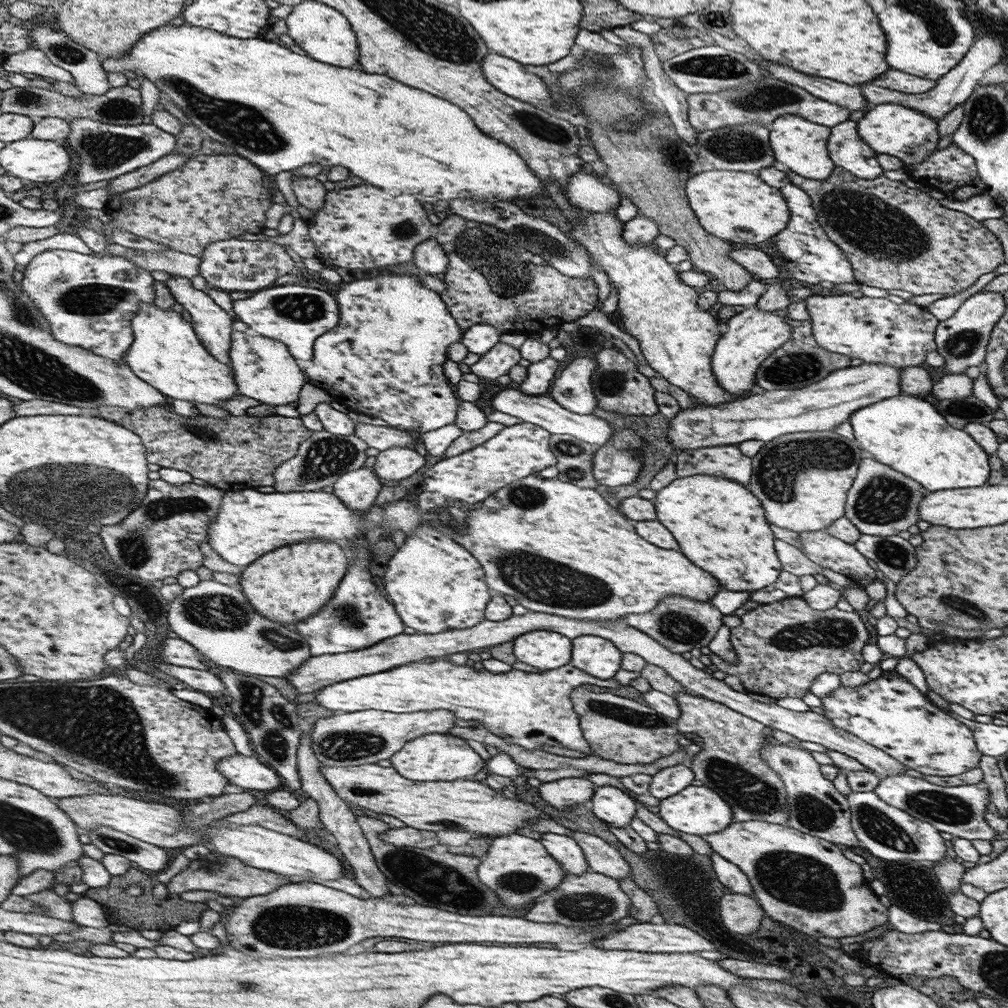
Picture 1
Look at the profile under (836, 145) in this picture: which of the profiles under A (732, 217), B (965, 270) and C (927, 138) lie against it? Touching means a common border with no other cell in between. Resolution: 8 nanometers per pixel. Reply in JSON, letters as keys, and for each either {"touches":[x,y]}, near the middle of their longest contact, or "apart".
{"A":"apart","B":{"touches":[855,175]},"C":{"touches":[863,139]}}

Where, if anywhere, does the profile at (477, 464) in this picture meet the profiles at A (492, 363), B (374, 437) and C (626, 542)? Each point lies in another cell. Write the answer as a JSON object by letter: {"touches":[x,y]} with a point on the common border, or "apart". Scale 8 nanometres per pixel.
{"A":"apart","B":"apart","C":{"touches":[508,484]}}

